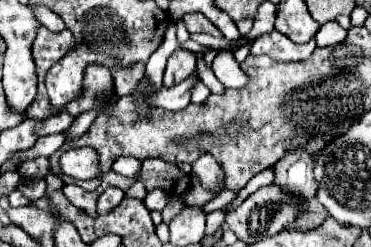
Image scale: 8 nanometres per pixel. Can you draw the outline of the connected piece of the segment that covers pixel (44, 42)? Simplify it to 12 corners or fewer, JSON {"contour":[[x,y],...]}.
{"contour":[[39,27],[32,56],[37,65],[39,117],[49,111],[45,73],[75,45],[65,29]]}

